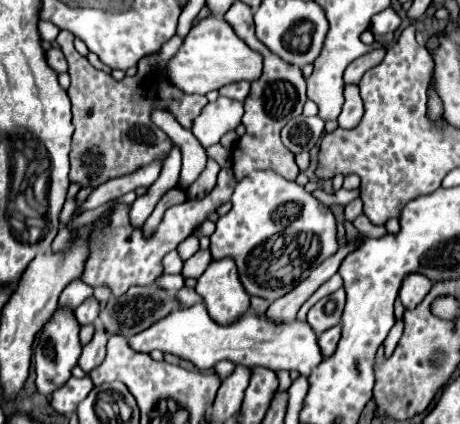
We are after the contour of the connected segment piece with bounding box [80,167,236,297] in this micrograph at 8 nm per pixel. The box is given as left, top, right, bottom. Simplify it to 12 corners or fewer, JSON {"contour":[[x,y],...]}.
{"contour":[[220,169],[202,199],[166,209],[150,239],[116,205],[92,233],[80,279],[114,297],[154,283],[162,257],[230,201],[236,181]]}

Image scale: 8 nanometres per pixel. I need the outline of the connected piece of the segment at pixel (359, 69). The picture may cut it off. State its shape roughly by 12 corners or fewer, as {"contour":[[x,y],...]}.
{"contour":[[372,49],[348,65],[346,83],[360,83],[370,67],[382,61],[386,49]]}

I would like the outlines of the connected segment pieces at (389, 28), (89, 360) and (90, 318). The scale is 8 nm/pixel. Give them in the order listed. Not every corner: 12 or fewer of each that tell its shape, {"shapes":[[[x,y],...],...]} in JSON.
{"shapes":[[[392,7],[372,17],[374,35],[386,35],[400,27]],[[96,329],[94,339],[84,345],[78,367],[90,373],[106,357],[104,329]],[[88,297],[74,315],[80,325],[96,321],[100,301]]]}

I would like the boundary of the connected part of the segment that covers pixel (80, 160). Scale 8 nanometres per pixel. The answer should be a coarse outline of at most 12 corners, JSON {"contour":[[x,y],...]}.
{"contour":[[172,37],[114,81],[74,49],[70,183],[82,189],[166,157],[154,107],[192,127],[204,95],[168,85]]}

